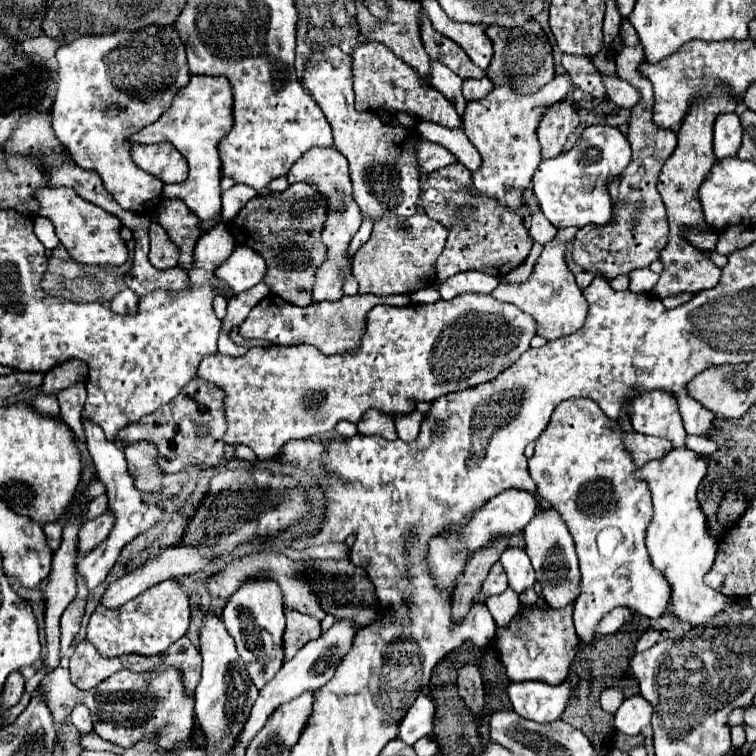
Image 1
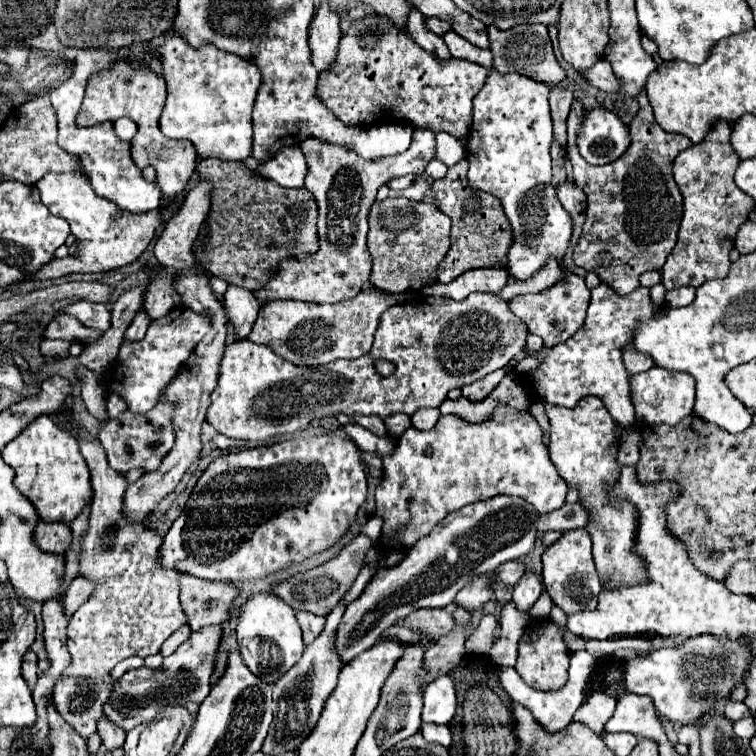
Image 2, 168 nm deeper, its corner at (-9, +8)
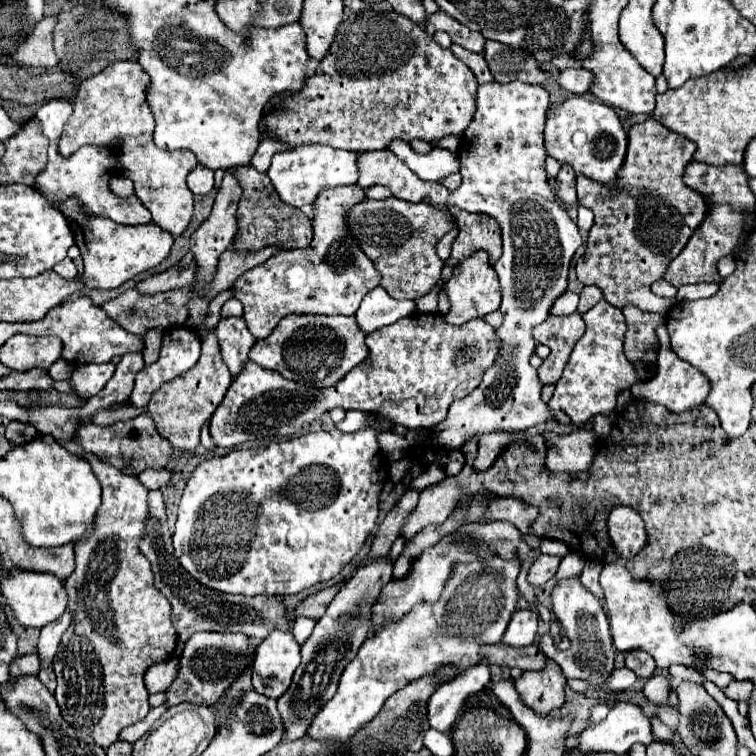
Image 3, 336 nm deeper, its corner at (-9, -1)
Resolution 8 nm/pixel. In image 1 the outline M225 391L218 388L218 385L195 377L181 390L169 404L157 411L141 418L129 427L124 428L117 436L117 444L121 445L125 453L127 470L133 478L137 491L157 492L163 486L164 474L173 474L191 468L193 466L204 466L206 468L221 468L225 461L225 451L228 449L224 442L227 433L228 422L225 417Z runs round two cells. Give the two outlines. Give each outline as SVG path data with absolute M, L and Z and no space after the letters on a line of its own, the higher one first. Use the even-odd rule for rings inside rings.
M195 377L169 404L121 430L117 436L117 444L122 446L141 440L155 443L158 449L158 463L164 474L178 473L193 466L204 466L205 469L221 468L223 466L221 462L226 462L225 451L228 449L226 442L224 442L228 427L225 417L225 395L225 391L218 388L218 385Z
M141 440L122 445L127 470L133 478L137 491L157 492L163 486L164 473L158 463L158 449L155 443Z

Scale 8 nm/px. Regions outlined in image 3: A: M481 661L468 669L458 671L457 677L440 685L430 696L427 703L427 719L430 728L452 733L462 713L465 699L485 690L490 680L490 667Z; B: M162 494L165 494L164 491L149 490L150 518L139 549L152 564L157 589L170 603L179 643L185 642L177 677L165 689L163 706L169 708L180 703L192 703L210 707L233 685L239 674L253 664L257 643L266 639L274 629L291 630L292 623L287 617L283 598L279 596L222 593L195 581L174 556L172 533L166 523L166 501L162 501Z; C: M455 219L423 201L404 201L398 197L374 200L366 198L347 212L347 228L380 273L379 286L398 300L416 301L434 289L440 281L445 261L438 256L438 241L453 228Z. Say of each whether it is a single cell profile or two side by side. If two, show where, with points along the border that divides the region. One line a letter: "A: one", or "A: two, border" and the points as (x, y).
A: one
B: two, border (184, 641), (198, 631), (217, 631), (241, 632), (256, 643)
C: one

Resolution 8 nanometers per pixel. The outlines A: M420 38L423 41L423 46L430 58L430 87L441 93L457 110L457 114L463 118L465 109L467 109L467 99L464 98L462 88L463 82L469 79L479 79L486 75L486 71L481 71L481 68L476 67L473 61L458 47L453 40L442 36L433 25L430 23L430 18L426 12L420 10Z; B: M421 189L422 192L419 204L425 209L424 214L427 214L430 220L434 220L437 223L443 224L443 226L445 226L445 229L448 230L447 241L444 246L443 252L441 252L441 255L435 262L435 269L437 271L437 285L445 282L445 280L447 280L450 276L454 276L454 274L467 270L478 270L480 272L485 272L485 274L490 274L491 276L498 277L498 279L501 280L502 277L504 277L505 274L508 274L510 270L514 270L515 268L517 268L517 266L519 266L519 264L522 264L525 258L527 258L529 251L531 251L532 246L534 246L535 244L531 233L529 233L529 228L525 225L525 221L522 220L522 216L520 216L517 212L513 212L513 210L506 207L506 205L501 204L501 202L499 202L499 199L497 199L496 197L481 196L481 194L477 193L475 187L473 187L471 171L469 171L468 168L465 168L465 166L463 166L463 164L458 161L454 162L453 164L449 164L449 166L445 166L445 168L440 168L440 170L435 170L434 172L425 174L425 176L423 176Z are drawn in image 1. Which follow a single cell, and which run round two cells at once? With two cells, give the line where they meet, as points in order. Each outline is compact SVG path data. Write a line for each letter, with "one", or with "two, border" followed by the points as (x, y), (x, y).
A: two, border (430, 61), (436, 60), (443, 63), (464, 80)
B: one

